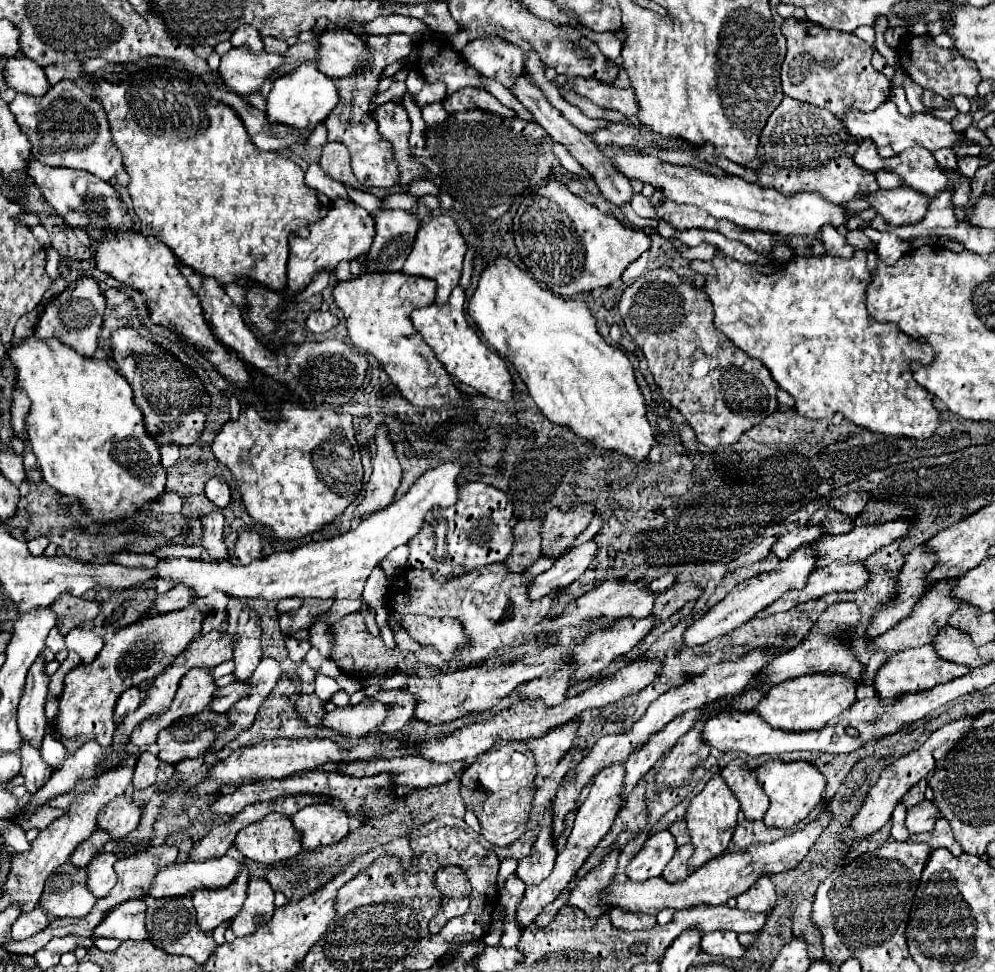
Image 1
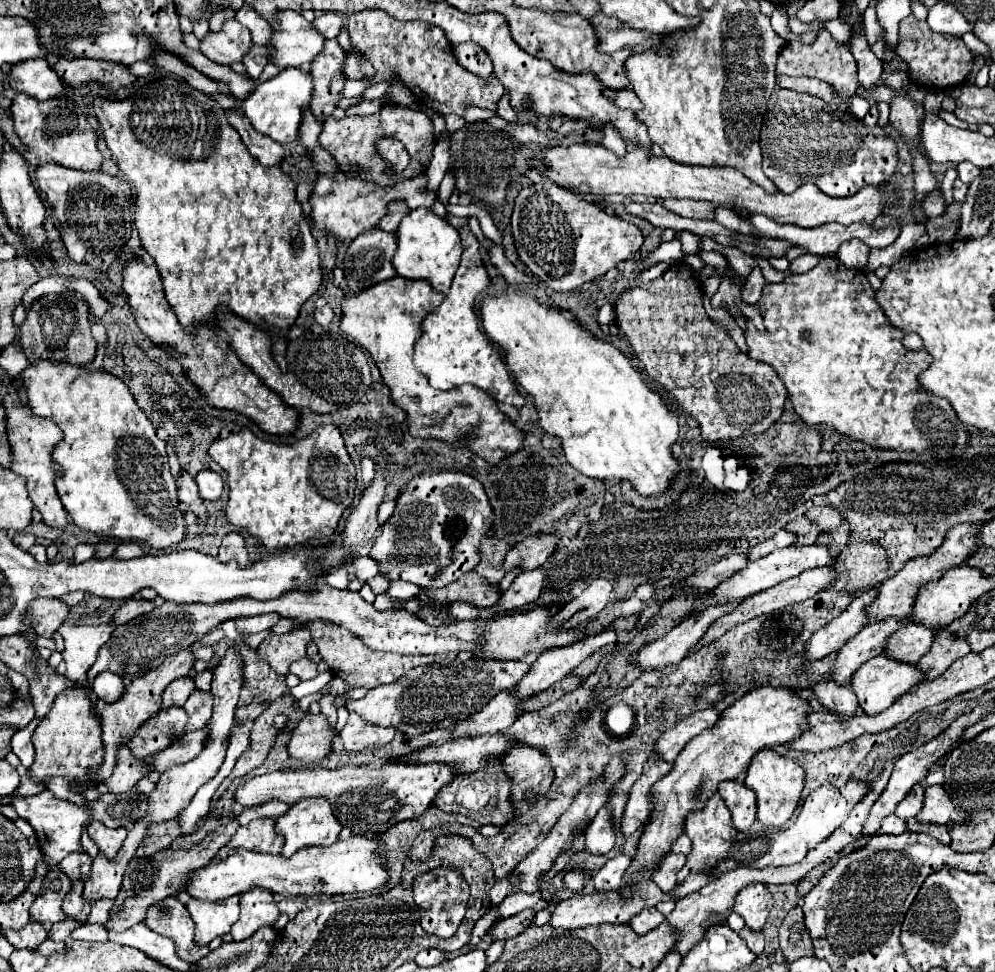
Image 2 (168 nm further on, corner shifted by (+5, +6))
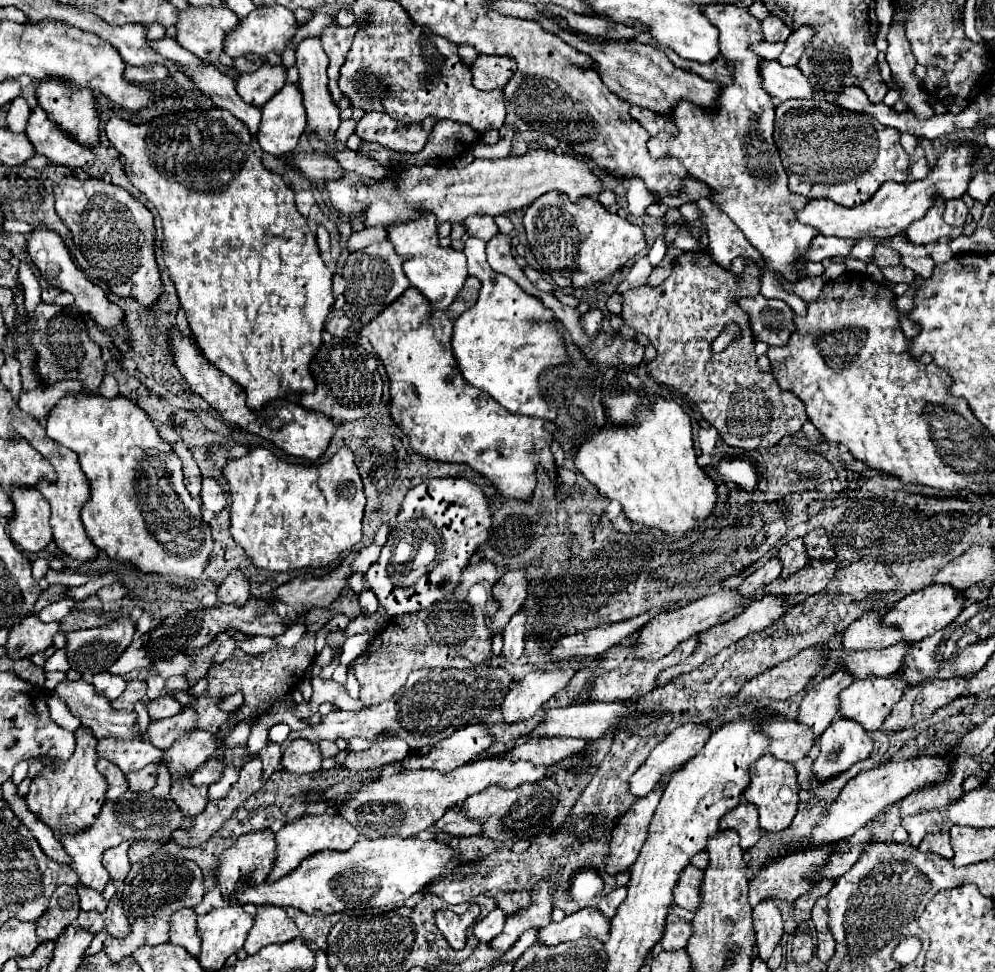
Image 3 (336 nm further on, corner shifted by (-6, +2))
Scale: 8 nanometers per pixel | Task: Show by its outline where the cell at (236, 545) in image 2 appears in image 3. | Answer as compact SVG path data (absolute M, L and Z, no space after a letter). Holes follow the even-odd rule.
M233 569L225 581L219 585L219 603L245 603L249 599L249 587L251 583L247 581L245 573L241 569Z

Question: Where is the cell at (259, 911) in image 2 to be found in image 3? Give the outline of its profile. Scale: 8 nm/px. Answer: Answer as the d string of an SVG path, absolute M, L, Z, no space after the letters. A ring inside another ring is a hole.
M261 905L257 907L255 923L247 935L245 951L255 955L261 947L271 943L287 943L299 935L295 921L281 907Z

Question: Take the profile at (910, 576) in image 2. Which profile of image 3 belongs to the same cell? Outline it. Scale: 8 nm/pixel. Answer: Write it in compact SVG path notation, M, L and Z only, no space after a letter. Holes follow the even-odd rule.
M865 611L857 621L853 621L843 635L843 647L859 649L881 649L903 639L903 633L897 625L887 625L881 611Z

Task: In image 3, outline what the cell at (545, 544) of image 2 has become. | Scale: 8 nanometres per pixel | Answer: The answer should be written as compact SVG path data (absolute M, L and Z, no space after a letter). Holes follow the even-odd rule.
M513 569L507 571L499 583L495 583L495 599L501 603L499 611L493 615L491 619L491 633L499 633L505 623L511 619L513 613L517 613L527 599L527 589L529 589L531 579L527 579L527 571L525 569Z

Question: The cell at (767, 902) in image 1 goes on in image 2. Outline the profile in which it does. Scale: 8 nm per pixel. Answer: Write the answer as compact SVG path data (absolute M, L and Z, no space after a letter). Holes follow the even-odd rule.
M750 883L738 893L734 911L744 919L750 931L762 931L772 903L772 893L766 889L766 885Z

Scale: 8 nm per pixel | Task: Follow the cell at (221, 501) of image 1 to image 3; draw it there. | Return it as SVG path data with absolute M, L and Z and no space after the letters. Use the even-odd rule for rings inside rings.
M213 477L203 479L201 501L203 501L203 505L205 505L209 511L213 511L213 513L219 513L219 511L225 507L227 495L225 495L223 487L221 487Z

